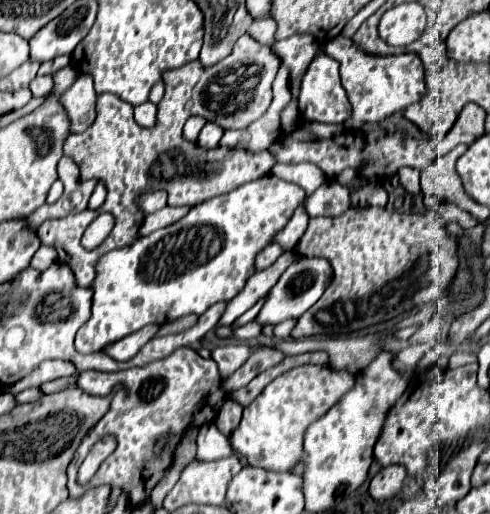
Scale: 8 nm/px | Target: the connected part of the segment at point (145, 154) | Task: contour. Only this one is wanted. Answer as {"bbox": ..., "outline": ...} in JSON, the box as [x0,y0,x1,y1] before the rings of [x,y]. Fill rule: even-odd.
{"bbox":[36,34,280,288],"outline":[[[244,34],[242,38],[238,38],[232,54],[226,56],[224,60],[220,60],[218,64],[214,64],[212,68],[204,68],[196,60],[196,62],[186,64],[184,68],[164,72],[166,94],[164,94],[162,102],[158,104],[158,122],[156,122],[154,128],[138,126],[134,116],[132,116],[134,112],[132,112],[130,104],[122,102],[116,96],[100,94],[100,108],[98,108],[96,122],[92,124],[92,128],[88,128],[82,134],[70,134],[68,140],[64,142],[64,154],[72,156],[78,162],[82,178],[98,178],[98,180],[106,182],[106,188],[108,188],[106,204],[102,204],[100,210],[84,210],[82,214],[72,214],[72,216],[60,218],[60,220],[46,220],[36,230],[40,242],[56,248],[58,260],[66,262],[72,268],[78,286],[84,286],[84,288],[92,286],[92,282],[96,278],[96,264],[106,252],[116,250],[116,248],[124,248],[124,246],[128,246],[128,244],[132,244],[140,238],[140,226],[146,218],[144,212],[138,206],[140,196],[150,194],[154,190],[168,190],[168,204],[172,204],[172,206],[182,206],[182,204],[196,206],[196,204],[200,204],[208,198],[228,194],[228,192],[232,192],[232,188],[238,188],[240,184],[246,184],[246,182],[256,180],[256,178],[270,172],[270,168],[276,164],[276,160],[270,152],[250,154],[250,152],[244,152],[244,150],[228,150],[228,148],[200,150],[200,148],[196,148],[196,144],[184,140],[182,120],[188,120],[192,114],[200,114],[206,120],[216,122],[224,130],[240,130],[244,126],[250,126],[254,120],[258,120],[268,110],[268,106],[272,102],[272,82],[274,82],[278,64],[280,64],[280,58],[270,48],[264,48],[250,34]],[[234,82],[244,82],[244,90],[240,90],[240,86],[234,84]],[[98,212],[112,212],[114,218],[116,218],[116,226],[114,226],[112,234],[98,248],[86,252],[80,246],[80,238],[82,238],[86,226],[98,216]]]}

